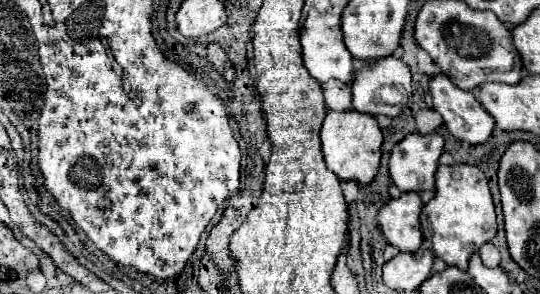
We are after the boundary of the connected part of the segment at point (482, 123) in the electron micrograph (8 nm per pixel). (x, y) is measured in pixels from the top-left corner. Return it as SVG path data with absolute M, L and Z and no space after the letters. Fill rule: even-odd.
M438 74L430 80L430 94L432 94L434 110L442 114L444 124L452 136L456 136L458 140L464 140L468 144L484 144L490 140L496 124L494 124L494 118L482 108L480 100L476 98L474 92L466 92L466 90L458 88L454 82L450 82L446 74Z

